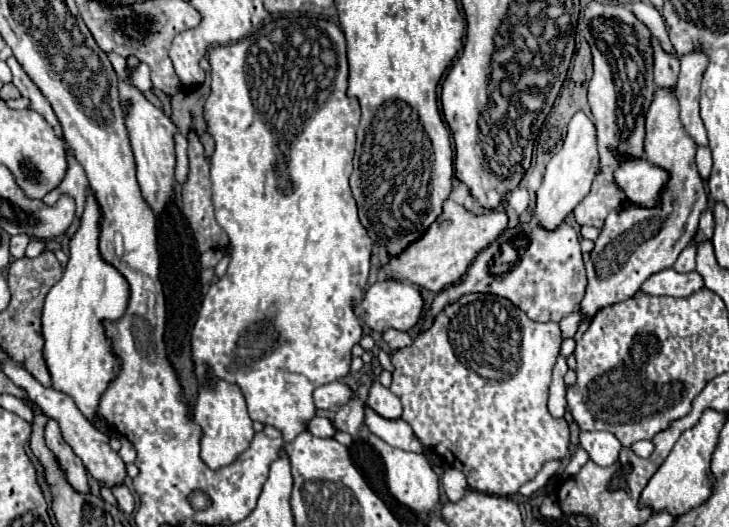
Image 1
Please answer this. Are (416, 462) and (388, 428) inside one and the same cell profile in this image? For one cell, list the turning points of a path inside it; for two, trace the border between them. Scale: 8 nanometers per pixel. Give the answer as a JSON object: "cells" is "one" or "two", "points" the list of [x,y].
{"cells":"two","points":[[368,434],[380,437],[380,439],[389,443],[392,447],[397,447],[404,451],[426,452]]}

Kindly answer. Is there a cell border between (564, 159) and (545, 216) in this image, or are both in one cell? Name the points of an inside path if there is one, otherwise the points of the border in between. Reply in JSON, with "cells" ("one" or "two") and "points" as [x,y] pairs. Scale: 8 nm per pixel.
{"cells":"one","points":[[560,177],[545,193]]}

